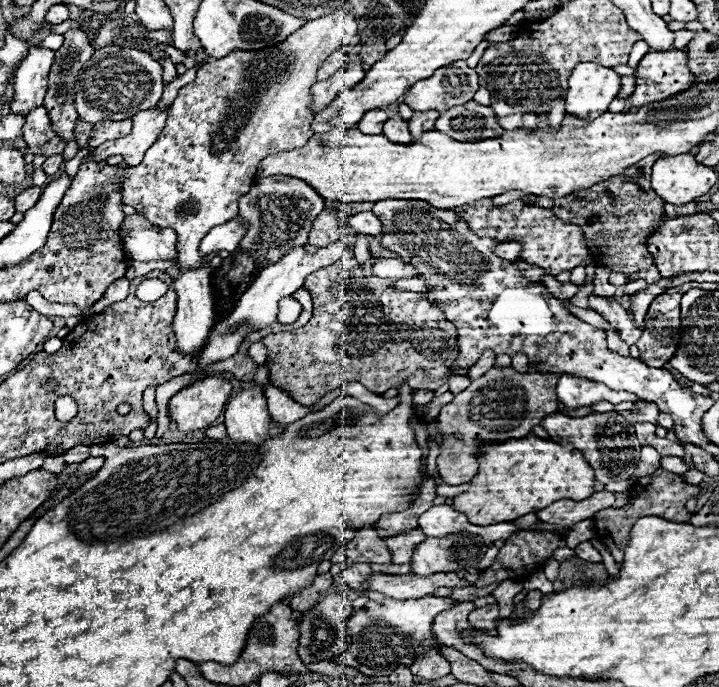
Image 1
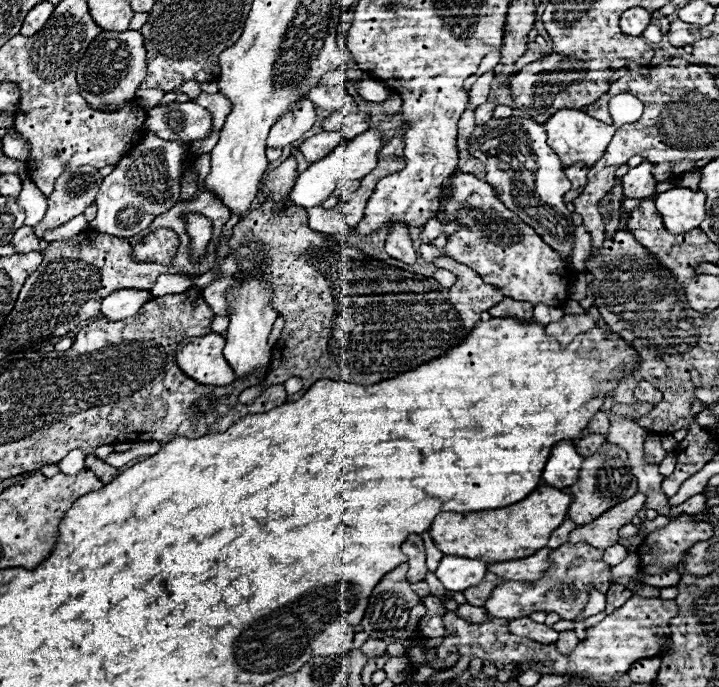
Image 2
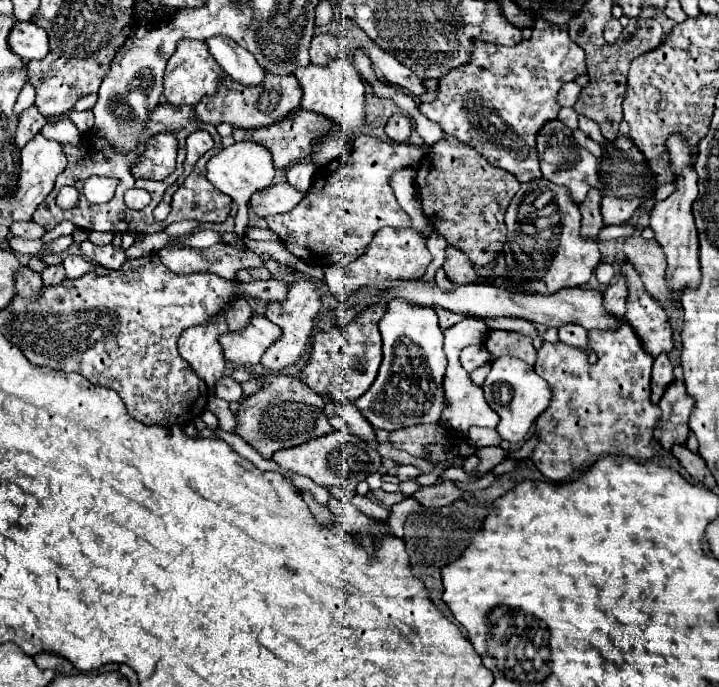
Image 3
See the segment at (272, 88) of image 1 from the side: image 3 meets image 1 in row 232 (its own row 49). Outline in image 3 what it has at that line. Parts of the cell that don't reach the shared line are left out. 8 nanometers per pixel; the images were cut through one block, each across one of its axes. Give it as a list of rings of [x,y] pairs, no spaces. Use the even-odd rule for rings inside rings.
[[[180,40],[178,48],[176,48],[176,54],[168,60],[168,66],[166,66],[164,96],[174,106],[182,106],[182,104],[194,106],[196,102],[200,102],[202,96],[216,92],[218,84],[222,82],[222,76],[224,76],[224,70],[208,54],[208,48],[204,46],[204,42]]]

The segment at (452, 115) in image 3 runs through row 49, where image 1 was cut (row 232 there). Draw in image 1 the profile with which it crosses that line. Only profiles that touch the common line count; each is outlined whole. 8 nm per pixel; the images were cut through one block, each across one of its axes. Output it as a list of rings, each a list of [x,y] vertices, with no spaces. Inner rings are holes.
[[[480,200],[462,208],[456,208],[460,212],[460,216],[470,224],[472,232],[478,236],[488,236],[494,240],[518,240],[524,244],[522,250],[522,258],[528,264],[536,264],[540,268],[550,270],[552,276],[564,272],[564,270],[572,270],[578,264],[590,264],[592,256],[590,250],[584,244],[584,236],[582,230],[574,224],[566,224],[560,222],[552,210],[548,208],[540,208],[540,206],[528,206],[522,200],[514,200],[506,206],[494,206],[492,200]]]

